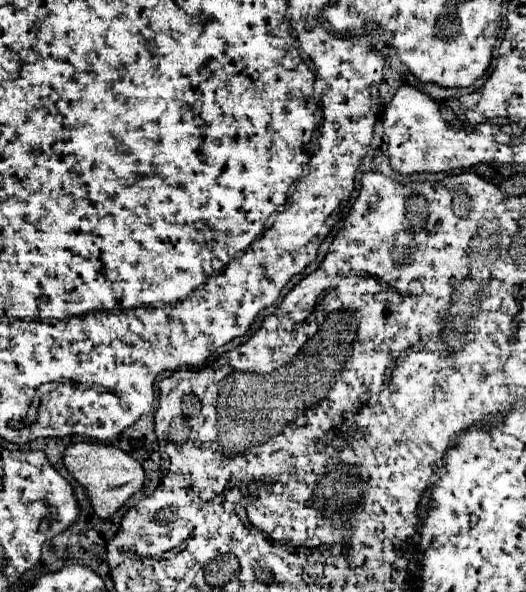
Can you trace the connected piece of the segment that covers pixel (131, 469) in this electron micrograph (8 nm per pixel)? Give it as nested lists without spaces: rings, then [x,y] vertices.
[[[100,442],[72,444],[64,452],[64,464],[70,474],[86,488],[94,512],[104,520],[116,514],[128,502],[128,498],[140,492],[144,486],[144,468],[140,466],[140,462],[136,462],[130,454],[116,446],[106,446]]]

